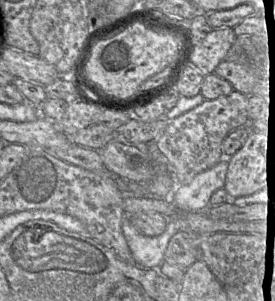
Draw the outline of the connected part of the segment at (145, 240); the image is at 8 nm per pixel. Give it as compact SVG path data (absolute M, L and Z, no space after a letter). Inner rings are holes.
M126 215L122 222L122 232L132 254L132 263L144 269L157 269L162 261L162 250L168 237L179 226L166 220L164 229L153 236L138 234Z

